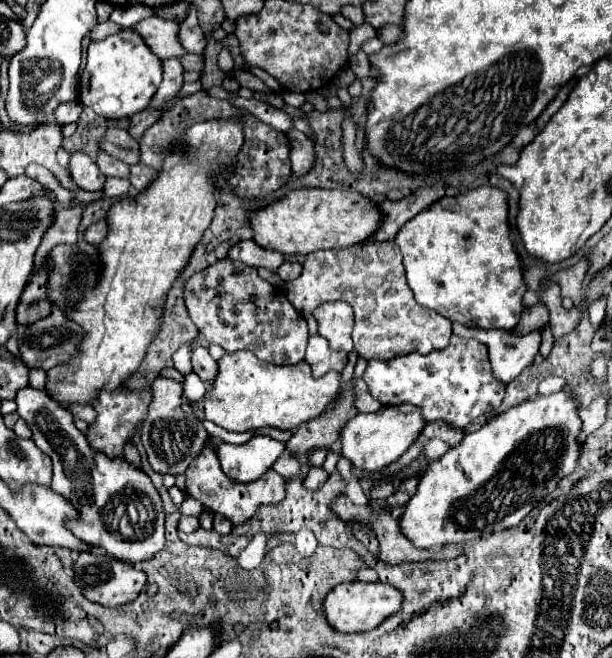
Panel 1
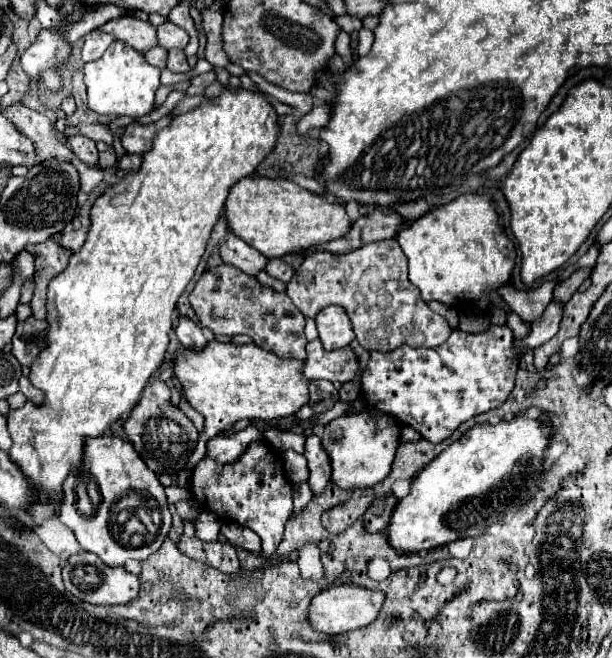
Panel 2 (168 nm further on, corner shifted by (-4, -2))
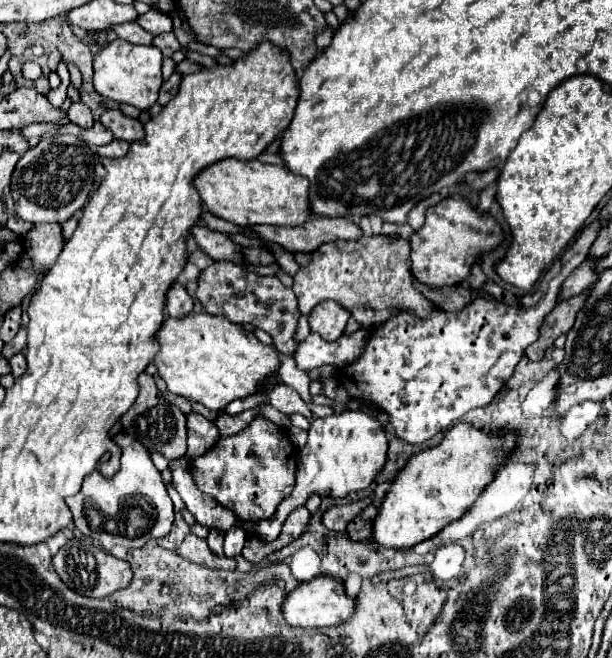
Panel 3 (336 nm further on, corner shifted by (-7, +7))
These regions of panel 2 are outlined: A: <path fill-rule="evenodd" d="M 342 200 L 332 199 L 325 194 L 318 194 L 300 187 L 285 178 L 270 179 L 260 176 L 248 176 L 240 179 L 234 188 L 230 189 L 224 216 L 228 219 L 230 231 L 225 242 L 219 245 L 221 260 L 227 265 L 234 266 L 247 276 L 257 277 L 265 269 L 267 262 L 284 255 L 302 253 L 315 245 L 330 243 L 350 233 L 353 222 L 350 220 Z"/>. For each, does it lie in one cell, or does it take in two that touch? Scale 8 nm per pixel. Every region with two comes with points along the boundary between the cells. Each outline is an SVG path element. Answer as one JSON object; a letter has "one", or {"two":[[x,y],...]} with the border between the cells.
{"A":{"two":[[231,233],[239,236],[256,248],[268,260]]}}

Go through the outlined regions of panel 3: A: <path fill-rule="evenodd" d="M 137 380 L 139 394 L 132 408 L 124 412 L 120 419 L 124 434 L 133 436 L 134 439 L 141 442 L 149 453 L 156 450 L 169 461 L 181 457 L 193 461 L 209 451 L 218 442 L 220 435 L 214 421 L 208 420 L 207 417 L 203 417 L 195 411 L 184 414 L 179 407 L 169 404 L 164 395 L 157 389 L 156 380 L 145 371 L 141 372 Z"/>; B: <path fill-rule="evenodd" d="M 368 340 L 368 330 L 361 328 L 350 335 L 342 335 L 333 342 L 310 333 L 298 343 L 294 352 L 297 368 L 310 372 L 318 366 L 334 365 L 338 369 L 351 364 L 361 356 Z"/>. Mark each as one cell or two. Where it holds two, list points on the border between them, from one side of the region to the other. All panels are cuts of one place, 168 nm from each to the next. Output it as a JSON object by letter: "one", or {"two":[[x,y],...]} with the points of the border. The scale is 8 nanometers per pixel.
{"A":{"two":[[185,414],[186,435],[186,456]]},"B":"one"}

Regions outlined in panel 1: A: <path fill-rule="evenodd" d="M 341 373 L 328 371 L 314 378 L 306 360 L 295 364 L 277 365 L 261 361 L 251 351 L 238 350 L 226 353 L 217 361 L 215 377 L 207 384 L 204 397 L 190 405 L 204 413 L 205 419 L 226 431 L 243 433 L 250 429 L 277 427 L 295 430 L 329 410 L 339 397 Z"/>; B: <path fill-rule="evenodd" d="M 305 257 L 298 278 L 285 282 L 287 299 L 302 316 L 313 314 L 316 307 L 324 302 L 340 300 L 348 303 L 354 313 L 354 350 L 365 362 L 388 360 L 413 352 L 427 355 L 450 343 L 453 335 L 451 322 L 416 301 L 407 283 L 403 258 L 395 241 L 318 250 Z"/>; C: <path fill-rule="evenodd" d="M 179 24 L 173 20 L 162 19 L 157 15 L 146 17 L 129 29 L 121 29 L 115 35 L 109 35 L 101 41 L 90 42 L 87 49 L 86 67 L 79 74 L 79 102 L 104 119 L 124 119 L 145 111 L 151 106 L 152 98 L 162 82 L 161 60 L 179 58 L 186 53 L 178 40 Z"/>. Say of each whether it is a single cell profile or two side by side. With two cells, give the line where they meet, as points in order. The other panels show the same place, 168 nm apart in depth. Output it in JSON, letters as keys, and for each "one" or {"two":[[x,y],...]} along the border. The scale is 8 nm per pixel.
{"A":"one","B":"one","C":{"two":[[128,29],[134,30],[142,41],[161,59]]}}

